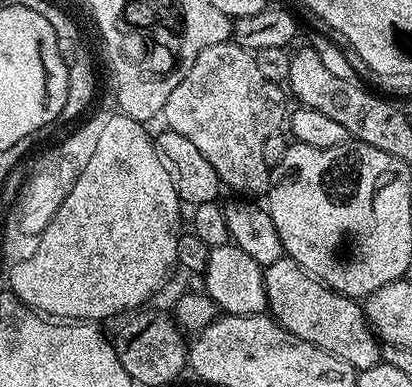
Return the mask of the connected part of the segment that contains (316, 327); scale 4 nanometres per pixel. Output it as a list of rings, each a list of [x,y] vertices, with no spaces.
[[[282,256],[275,263],[264,266],[264,271],[268,312],[273,320],[279,322],[288,333],[343,359],[350,367],[358,371],[382,364],[382,342],[378,341],[377,336],[373,334],[373,328],[365,318],[364,308],[354,298],[345,297],[342,293],[337,293],[334,289],[324,285],[311,276],[306,269],[299,267],[299,263],[295,263],[295,259],[287,256]]]

